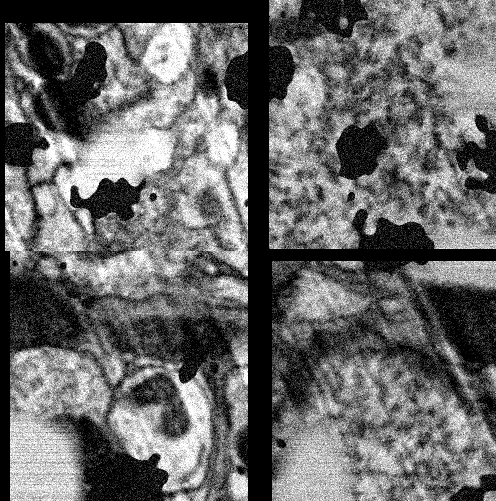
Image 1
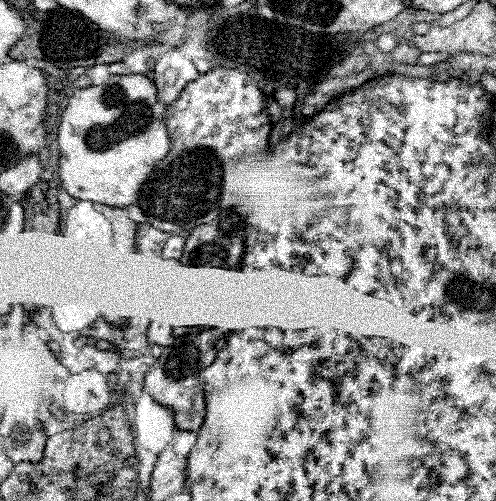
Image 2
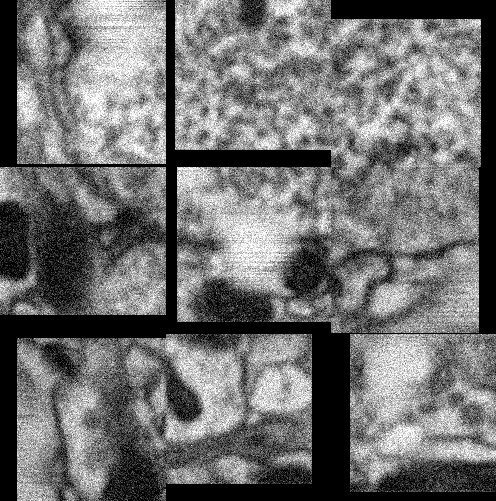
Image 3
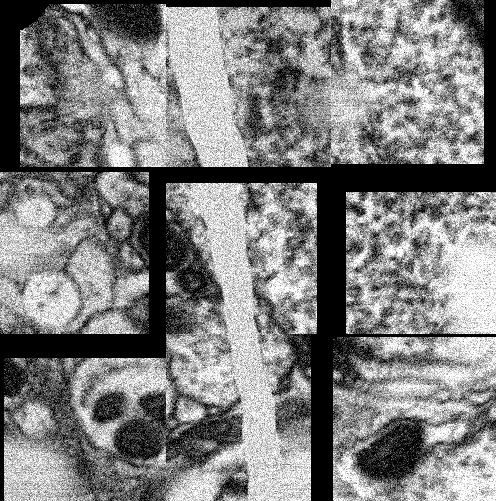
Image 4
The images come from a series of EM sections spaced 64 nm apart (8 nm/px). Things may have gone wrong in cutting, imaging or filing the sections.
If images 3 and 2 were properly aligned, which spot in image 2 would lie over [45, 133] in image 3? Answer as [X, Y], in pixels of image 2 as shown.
[420, 48]

